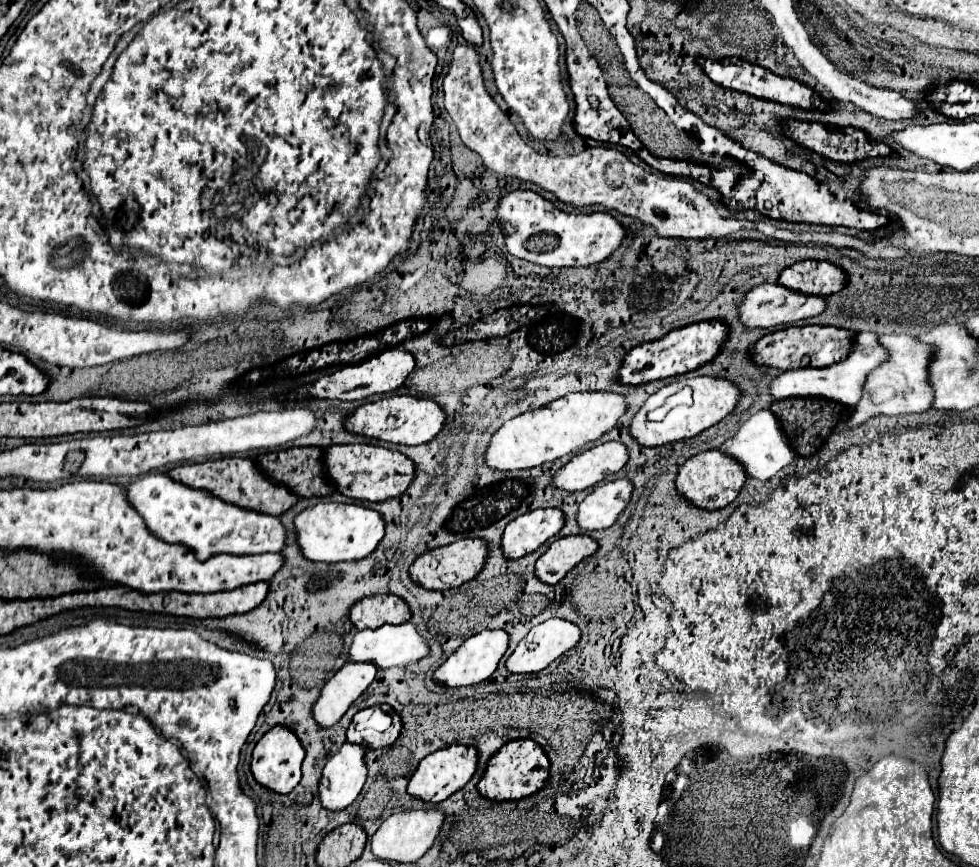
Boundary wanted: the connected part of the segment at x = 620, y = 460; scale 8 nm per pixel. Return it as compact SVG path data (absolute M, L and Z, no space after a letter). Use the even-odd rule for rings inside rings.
M609 441L575 455L553 479L559 489L583 491L619 473L629 461L629 449L621 441Z

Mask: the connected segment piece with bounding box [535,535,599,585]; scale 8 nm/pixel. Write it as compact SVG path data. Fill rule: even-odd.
M569 535L551 543L545 555L535 565L535 575L547 583L557 585L573 567L591 557L599 549L597 541L589 535Z

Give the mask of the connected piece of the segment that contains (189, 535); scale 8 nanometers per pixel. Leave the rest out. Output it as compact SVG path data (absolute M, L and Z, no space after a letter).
M149 473L125 483L125 487L129 501L157 537L163 537L163 541L179 541L187 545L201 561L211 557L211 553L277 553L287 545L287 529L279 517L225 503L205 489L193 489L181 481L171 479L167 473Z

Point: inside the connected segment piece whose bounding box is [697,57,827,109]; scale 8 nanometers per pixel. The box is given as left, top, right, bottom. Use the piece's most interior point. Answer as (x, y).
(752, 79)

